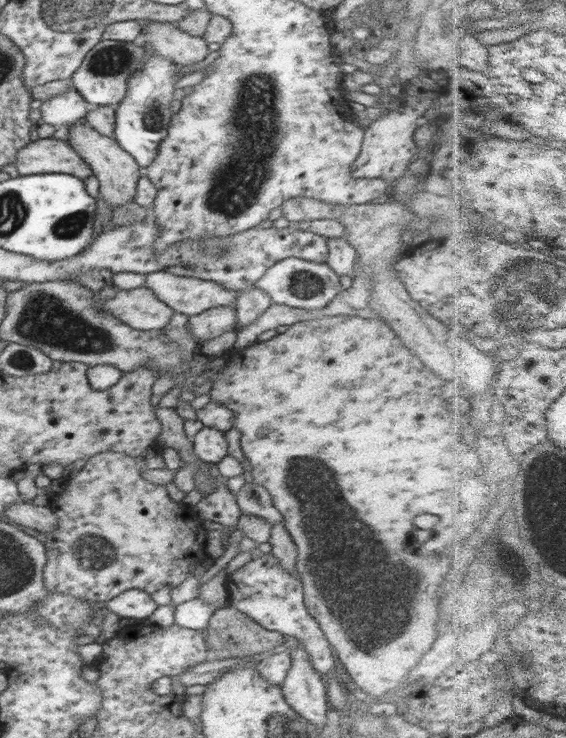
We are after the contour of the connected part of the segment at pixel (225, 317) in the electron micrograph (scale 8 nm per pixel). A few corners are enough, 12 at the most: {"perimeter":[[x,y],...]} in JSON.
{"perimeter":[[235,304],[190,317],[188,330],[201,344],[234,330]]}

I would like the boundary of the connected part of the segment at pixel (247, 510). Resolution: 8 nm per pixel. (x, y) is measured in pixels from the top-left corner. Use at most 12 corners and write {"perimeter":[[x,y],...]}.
{"perimeter":[[254,481],[236,495],[242,514],[283,522],[271,494]]}

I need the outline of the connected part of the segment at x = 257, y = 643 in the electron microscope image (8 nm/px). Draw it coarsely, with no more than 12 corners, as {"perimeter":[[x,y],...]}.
{"perimeter":[[229,605],[207,625],[219,659],[265,655],[286,637]]}

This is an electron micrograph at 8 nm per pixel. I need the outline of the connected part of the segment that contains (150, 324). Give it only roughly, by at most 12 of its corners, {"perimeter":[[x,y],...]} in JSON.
{"perimeter":[[146,287],[93,303],[136,330],[162,330],[175,312]]}

